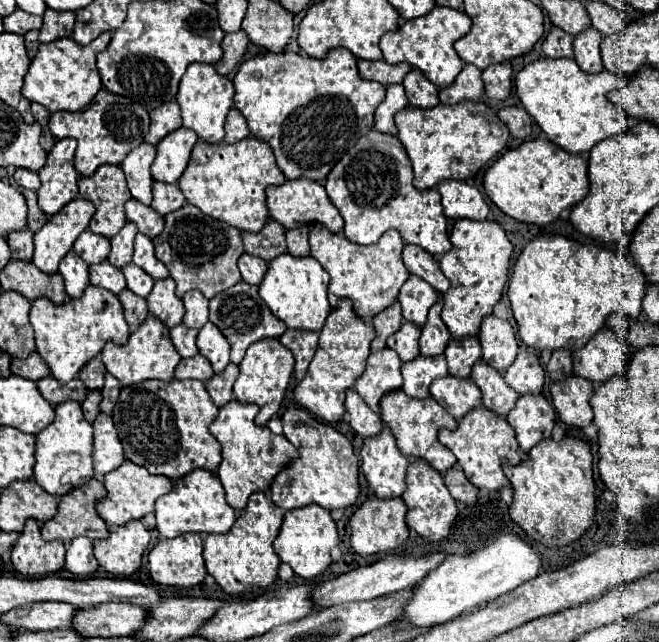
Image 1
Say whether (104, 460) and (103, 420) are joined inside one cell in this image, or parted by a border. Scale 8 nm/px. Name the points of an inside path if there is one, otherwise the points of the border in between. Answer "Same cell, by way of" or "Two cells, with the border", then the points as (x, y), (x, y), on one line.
Same cell, by way of (103, 459), (108, 444), (102, 436)

